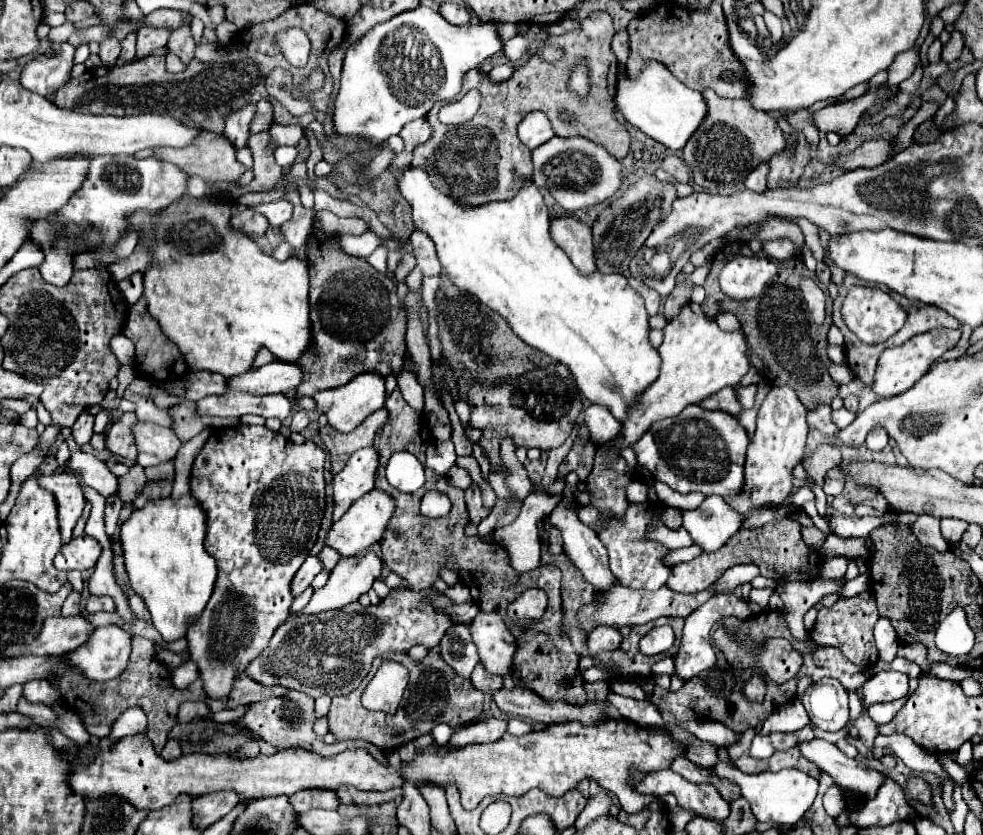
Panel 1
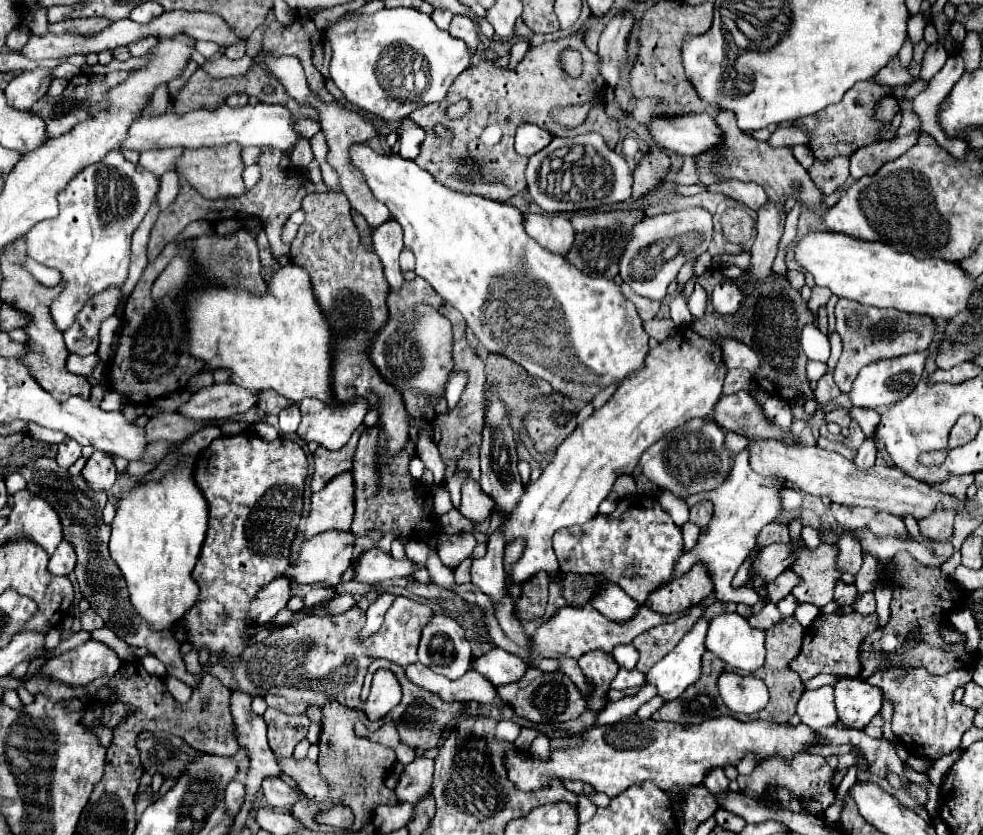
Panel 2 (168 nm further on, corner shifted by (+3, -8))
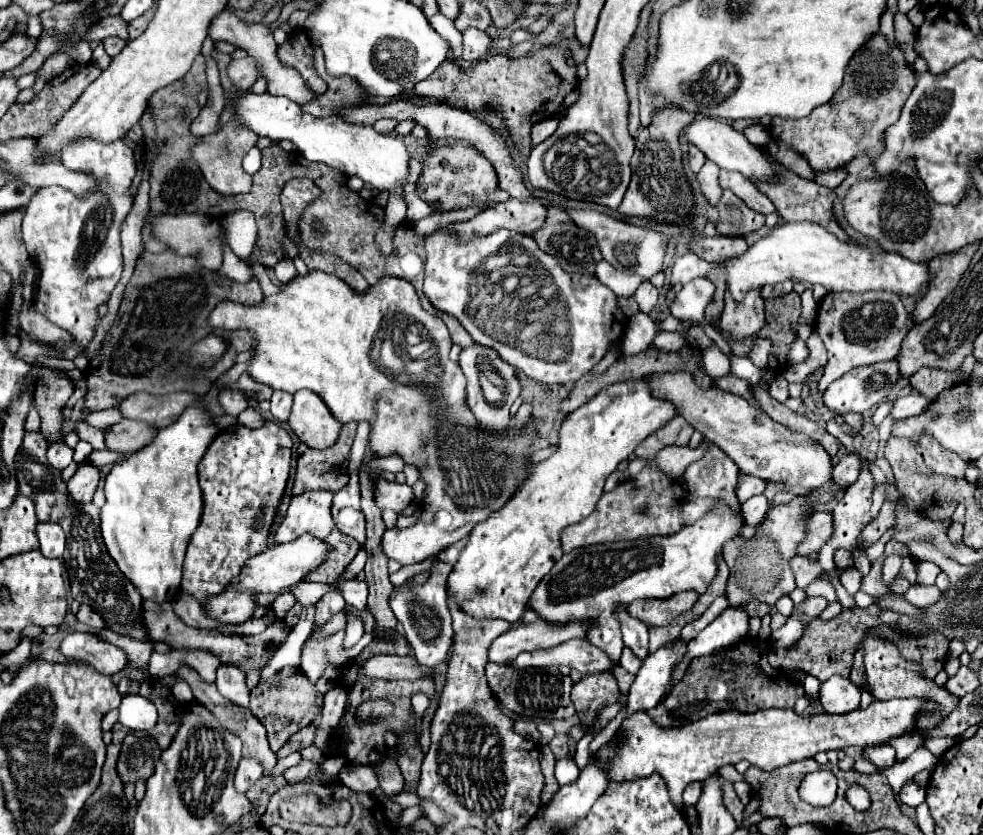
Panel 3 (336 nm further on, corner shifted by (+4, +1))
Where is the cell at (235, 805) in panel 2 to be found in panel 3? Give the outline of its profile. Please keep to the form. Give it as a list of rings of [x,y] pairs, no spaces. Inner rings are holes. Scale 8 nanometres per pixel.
[[[249,757],[241,759],[237,773],[235,773],[235,789],[239,793],[245,793],[261,775],[263,775],[263,769],[257,759],[249,759]]]

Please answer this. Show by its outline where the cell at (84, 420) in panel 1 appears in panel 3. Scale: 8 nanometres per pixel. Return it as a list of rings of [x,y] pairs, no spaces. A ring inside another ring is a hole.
[[[65,443],[49,445],[49,449],[47,449],[47,461],[49,461],[49,465],[53,469],[63,471],[73,461],[73,449],[67,447]]]

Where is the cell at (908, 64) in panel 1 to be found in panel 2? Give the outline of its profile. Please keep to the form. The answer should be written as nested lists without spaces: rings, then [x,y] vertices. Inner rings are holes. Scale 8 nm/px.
[[[916,14],[916,16],[910,18],[910,22],[908,22],[908,36],[910,36],[914,46],[924,38],[924,26],[926,26],[926,16],[924,14]]]

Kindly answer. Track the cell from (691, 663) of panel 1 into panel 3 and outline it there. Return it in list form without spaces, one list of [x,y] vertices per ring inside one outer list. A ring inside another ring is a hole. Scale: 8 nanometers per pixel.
[[[677,643],[673,649],[657,649],[651,653],[639,673],[635,675],[635,681],[627,693],[627,703],[625,703],[625,717],[629,713],[637,711],[647,711],[655,707],[661,697],[665,695],[665,689],[671,681],[671,671],[673,665],[685,655],[685,643]]]

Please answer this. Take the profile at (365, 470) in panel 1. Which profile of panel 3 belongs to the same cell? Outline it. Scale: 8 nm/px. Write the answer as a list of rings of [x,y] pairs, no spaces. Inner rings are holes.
[[[307,491],[293,497],[285,517],[273,533],[273,543],[289,543],[305,533],[325,539],[335,527],[331,499],[333,493],[329,491]]]

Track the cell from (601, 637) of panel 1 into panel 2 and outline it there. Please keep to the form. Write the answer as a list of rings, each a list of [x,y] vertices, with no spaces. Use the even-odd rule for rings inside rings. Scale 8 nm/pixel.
[[[594,650],[594,654],[584,654],[578,660],[578,664],[580,664],[584,676],[598,686],[594,698],[588,700],[586,704],[588,704],[588,708],[600,712],[602,710],[602,700],[600,698],[608,692],[608,686],[618,672],[618,664],[616,664],[612,654],[602,654],[602,650]]]

